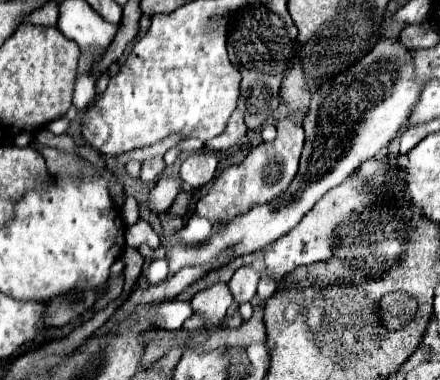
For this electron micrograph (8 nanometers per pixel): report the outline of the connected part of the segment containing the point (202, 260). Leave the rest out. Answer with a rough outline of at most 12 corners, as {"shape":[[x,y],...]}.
{"shape":[[382,39],[312,95],[286,193],[164,247],[170,267],[262,251],[408,125],[424,85]]}

